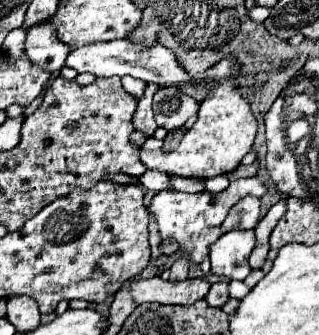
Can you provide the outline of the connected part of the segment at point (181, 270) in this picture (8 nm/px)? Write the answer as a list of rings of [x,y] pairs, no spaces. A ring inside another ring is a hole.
[[[181,256],[177,258],[173,264],[171,264],[171,278],[187,278],[187,272],[189,272],[189,258]]]

